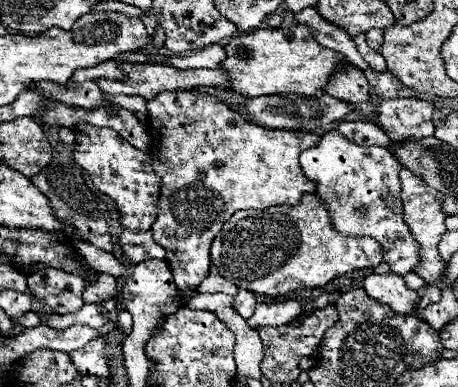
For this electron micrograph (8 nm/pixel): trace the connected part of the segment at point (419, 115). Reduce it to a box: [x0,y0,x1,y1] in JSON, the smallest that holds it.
[376,99,436,143]

